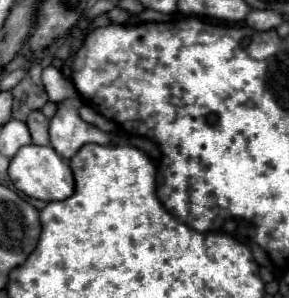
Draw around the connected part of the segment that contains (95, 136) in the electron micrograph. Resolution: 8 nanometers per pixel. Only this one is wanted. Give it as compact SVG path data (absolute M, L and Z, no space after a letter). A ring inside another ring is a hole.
M68 97L58 103L56 115L50 119L50 145L60 157L70 161L82 145L100 143L108 145L112 135L80 119L78 109L82 107L80 97Z

